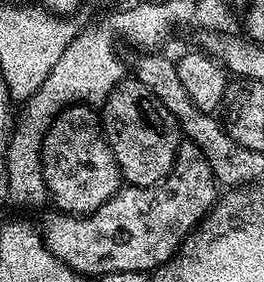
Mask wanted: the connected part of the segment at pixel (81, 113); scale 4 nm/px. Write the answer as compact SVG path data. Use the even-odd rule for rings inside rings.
M71 104L55 117L43 139L41 166L50 203L73 216L97 211L121 187L119 167L103 136L100 113L89 104Z

